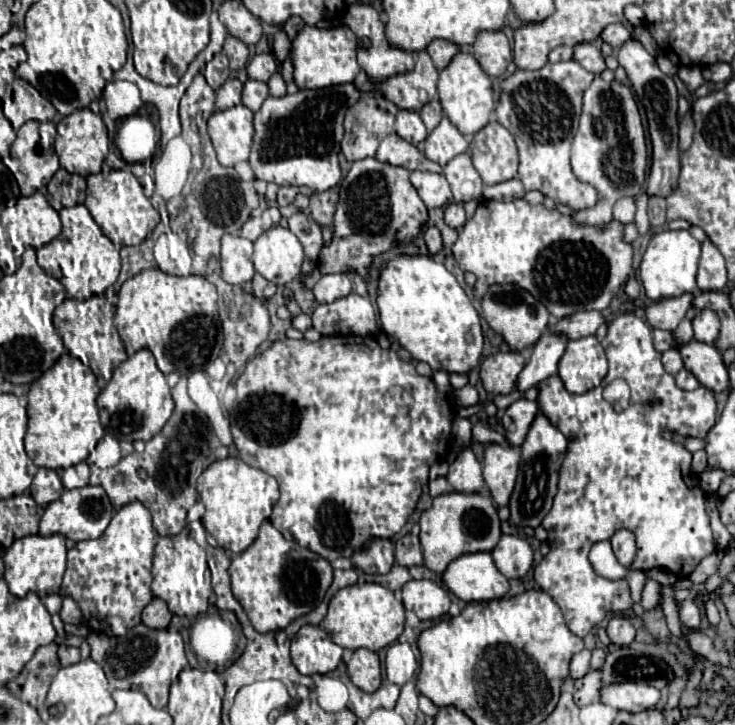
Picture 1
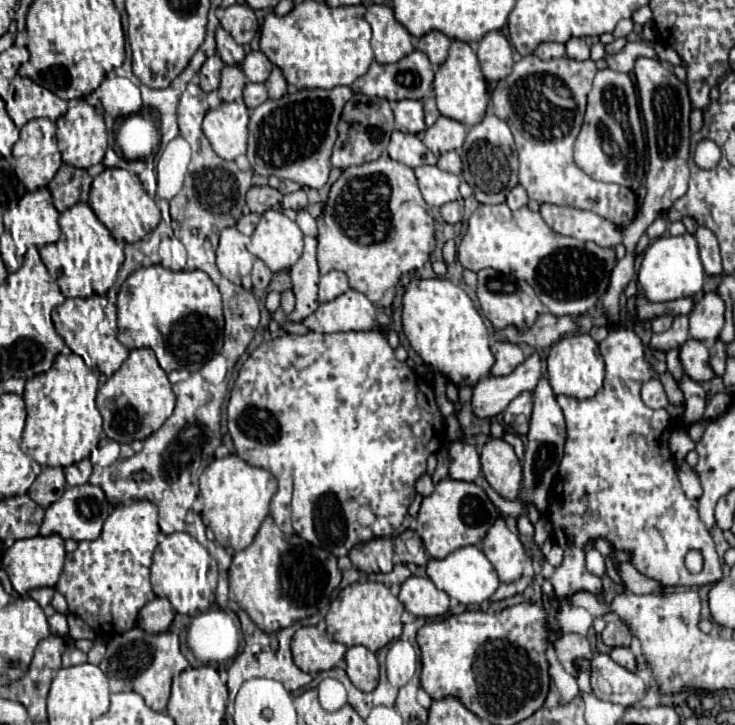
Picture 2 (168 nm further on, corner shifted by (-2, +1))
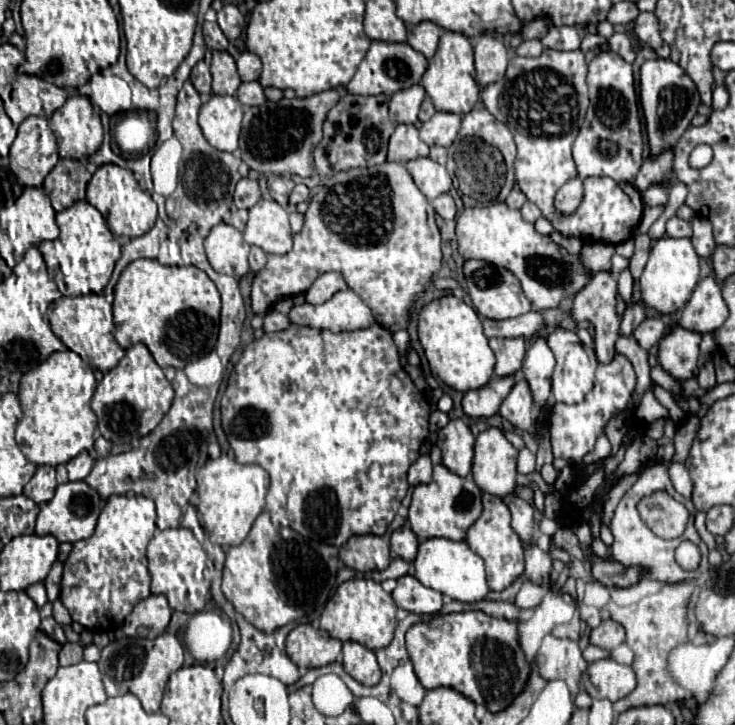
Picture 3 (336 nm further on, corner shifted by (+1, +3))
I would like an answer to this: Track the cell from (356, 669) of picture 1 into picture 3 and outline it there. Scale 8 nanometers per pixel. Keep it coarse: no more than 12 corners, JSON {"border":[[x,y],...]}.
{"border":[[346,641],[344,669],[362,685],[376,685],[382,671],[372,649]]}

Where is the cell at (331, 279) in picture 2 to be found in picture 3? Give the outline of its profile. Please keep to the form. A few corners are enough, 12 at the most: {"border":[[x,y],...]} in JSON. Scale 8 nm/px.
{"border":[[324,273],[304,293],[310,305],[348,289],[340,273]]}

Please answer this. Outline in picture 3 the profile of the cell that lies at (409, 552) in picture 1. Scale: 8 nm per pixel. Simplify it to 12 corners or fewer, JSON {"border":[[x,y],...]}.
{"border":[[408,525],[396,529],[390,539],[392,557],[414,561],[418,537]]}

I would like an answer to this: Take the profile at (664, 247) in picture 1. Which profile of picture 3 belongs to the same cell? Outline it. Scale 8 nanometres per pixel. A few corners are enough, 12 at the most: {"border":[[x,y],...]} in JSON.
{"border":[[690,239],[652,243],[642,301],[676,313],[700,277]]}

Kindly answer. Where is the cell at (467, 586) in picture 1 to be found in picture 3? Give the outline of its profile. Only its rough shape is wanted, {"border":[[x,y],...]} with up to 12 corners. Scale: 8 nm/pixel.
{"border":[[426,539],[414,577],[456,601],[490,591],[464,541]]}

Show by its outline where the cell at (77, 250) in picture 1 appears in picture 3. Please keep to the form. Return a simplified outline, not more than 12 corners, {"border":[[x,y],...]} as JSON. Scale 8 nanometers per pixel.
{"border":[[86,201],[38,249],[62,295],[100,293],[120,243]]}

